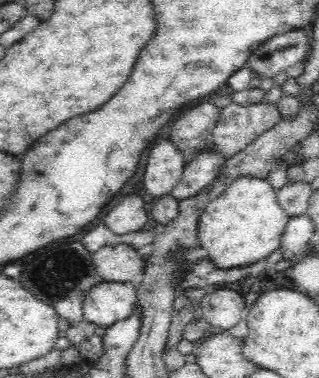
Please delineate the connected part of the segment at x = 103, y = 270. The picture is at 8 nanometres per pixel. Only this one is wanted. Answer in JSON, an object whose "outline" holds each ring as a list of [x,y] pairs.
{"outline":[[[115,244],[100,248],[98,252],[92,254],[96,272],[104,282],[126,283],[133,280],[133,276],[145,270],[146,260],[139,255],[138,250],[126,244]]]}

